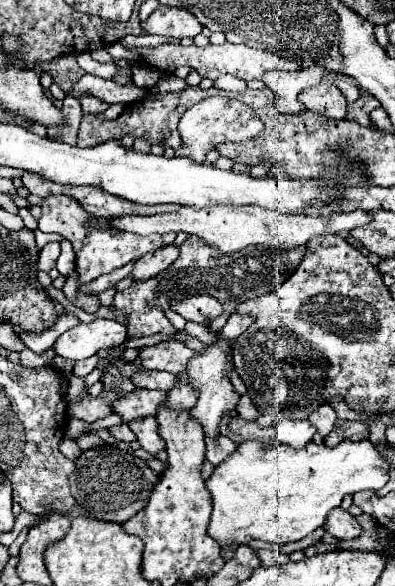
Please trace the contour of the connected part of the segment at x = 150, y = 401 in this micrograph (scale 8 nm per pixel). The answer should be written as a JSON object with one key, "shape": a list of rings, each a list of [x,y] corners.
{"shape":[[[135,389],[127,397],[121,397],[115,405],[115,413],[123,417],[123,421],[131,423],[149,415],[157,415],[161,405],[167,401],[167,393],[163,391],[149,391],[149,389]]]}

